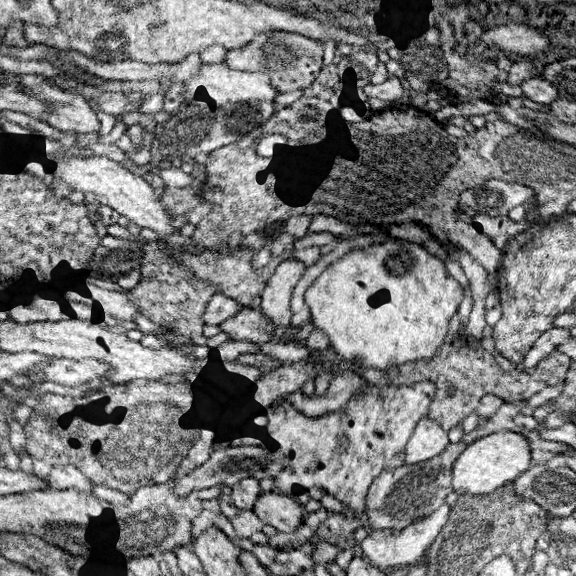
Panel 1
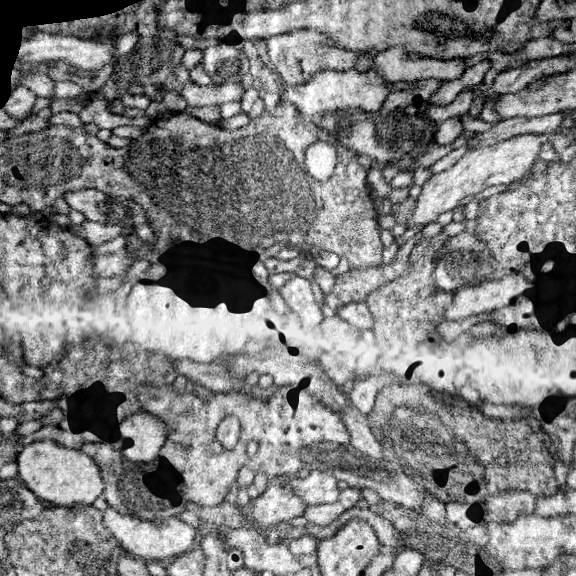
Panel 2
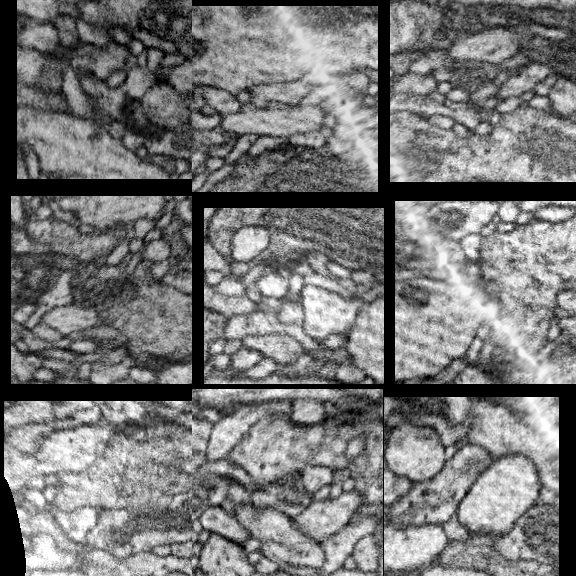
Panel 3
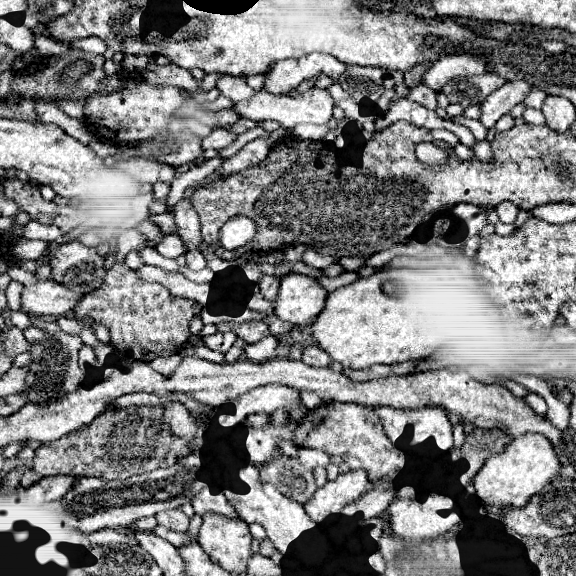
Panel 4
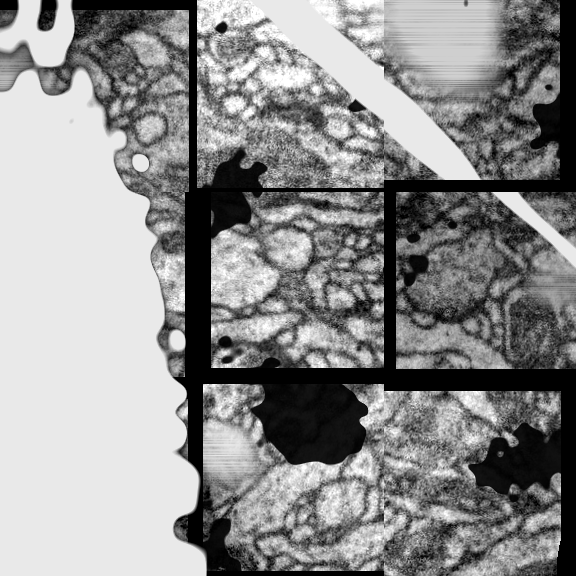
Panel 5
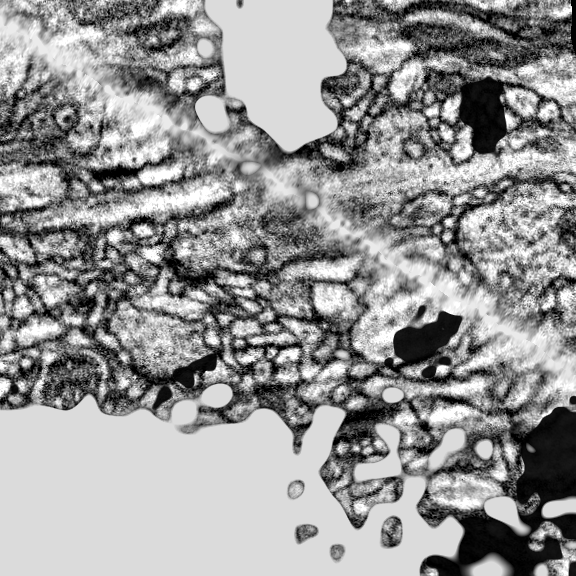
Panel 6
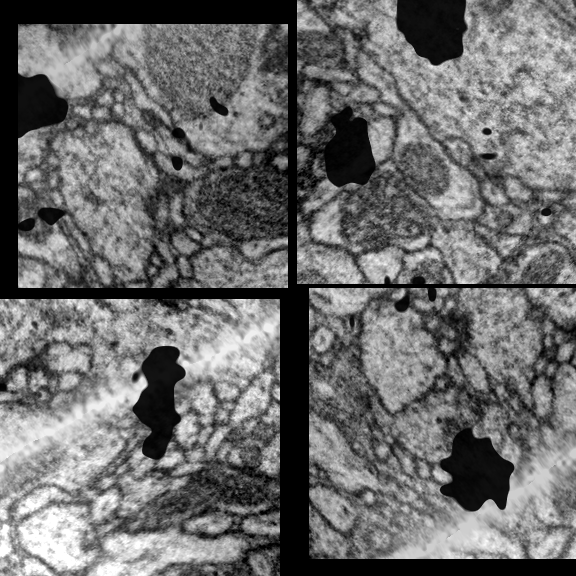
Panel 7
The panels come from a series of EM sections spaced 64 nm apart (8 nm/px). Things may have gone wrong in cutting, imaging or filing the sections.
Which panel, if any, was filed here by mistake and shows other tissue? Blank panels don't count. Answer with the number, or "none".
7

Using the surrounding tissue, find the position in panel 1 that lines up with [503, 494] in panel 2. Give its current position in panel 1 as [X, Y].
[82, 474]

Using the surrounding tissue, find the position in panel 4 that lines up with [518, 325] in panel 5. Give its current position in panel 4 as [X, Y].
[69, 360]

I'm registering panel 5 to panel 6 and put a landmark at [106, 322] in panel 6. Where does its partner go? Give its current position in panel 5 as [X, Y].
[501, 255]

